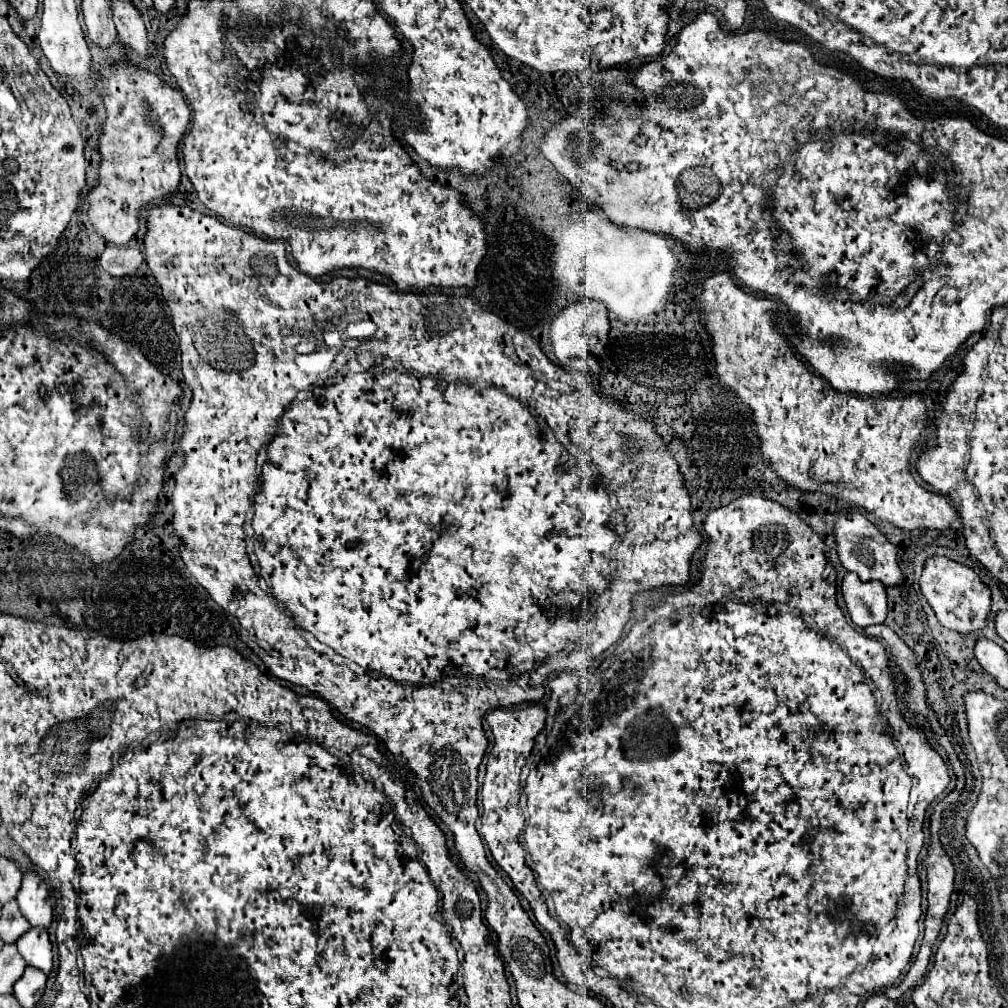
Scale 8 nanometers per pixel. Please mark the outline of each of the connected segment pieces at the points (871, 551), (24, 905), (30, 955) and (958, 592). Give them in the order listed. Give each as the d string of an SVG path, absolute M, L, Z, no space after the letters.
M851 512L837 514L833 534L837 542L839 560L847 572L855 572L863 582L879 580L885 586L897 586L901 582L901 568L897 564L895 546L863 514L851 514Z
M25 870L23 886L19 888L17 902L19 902L19 908L31 926L49 928L51 916L53 916L49 888L37 872Z
M29 928L27 934L23 934L23 938L19 938L17 948L27 964L39 968L45 974L51 972L53 952L51 952L51 940L49 940L47 930Z
M945 556L927 558L919 578L919 586L945 628L967 634L977 632L987 624L987 616L991 612L991 592L971 568L957 564Z

